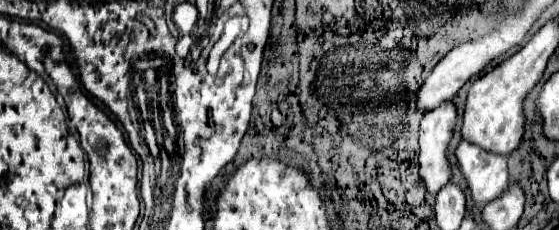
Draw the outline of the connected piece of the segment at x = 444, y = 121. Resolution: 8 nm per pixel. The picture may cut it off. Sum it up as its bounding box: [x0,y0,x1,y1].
[420,101,458,193]

